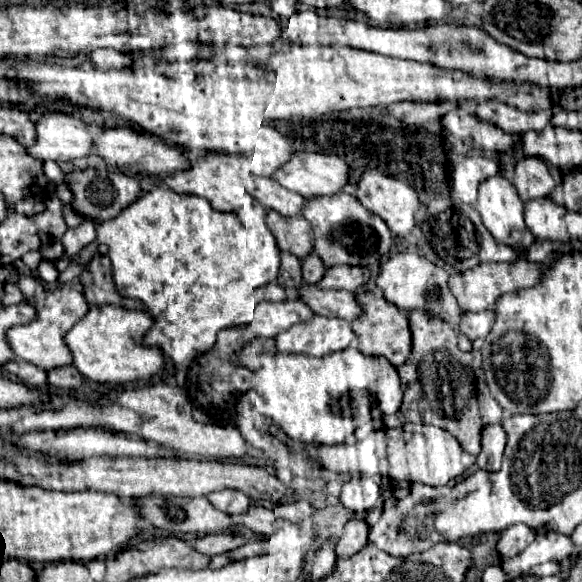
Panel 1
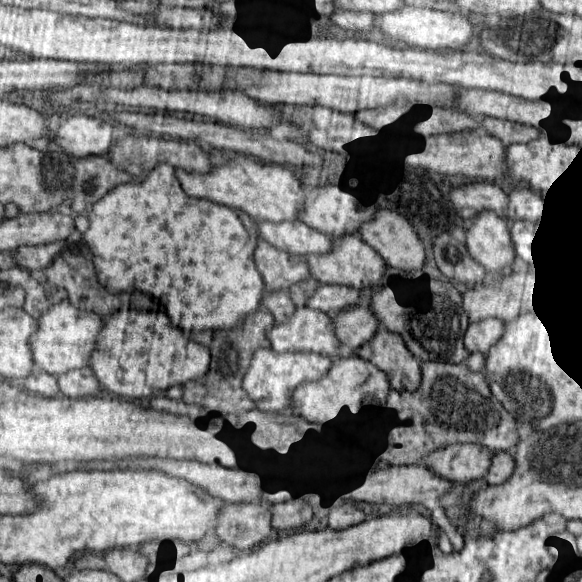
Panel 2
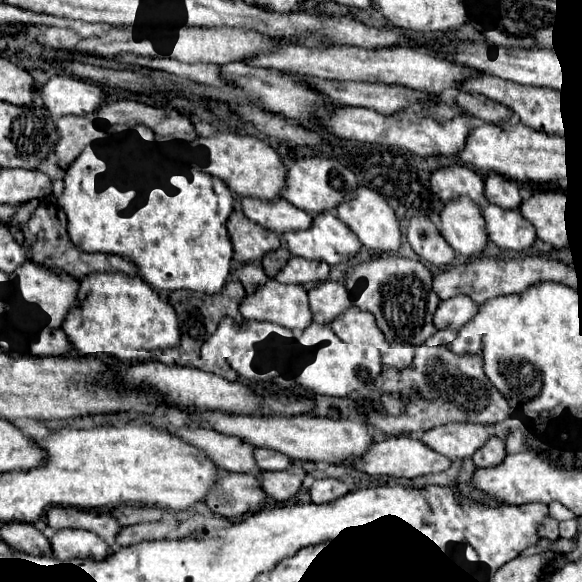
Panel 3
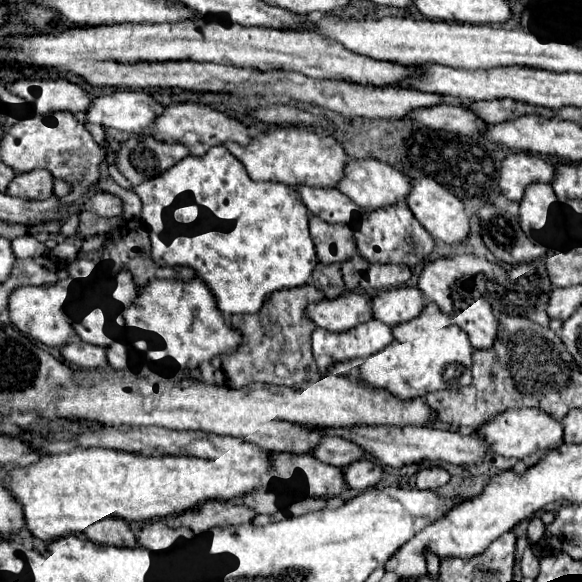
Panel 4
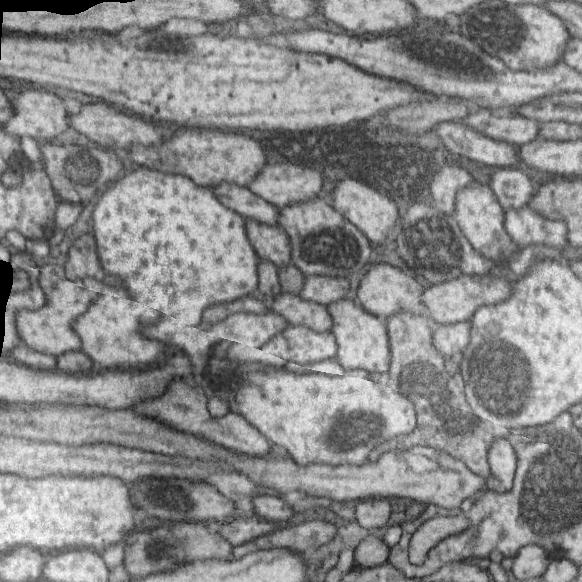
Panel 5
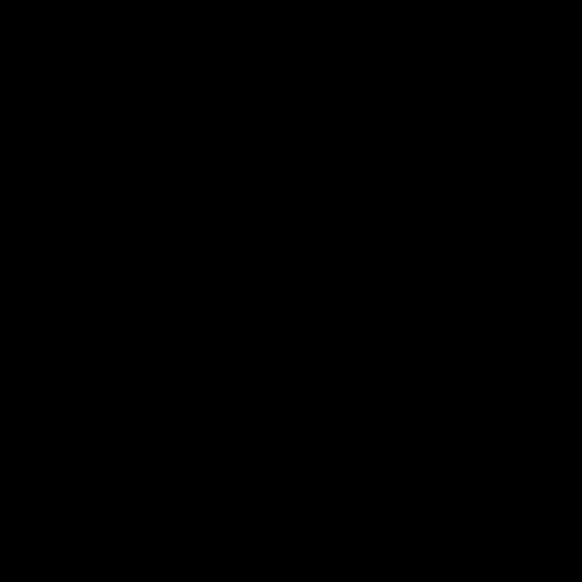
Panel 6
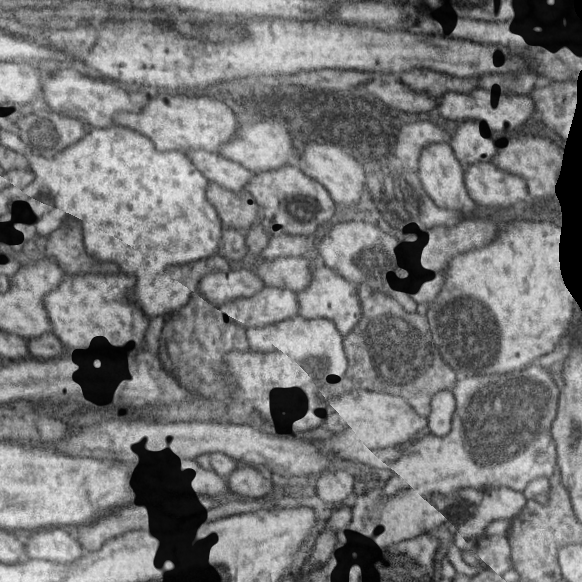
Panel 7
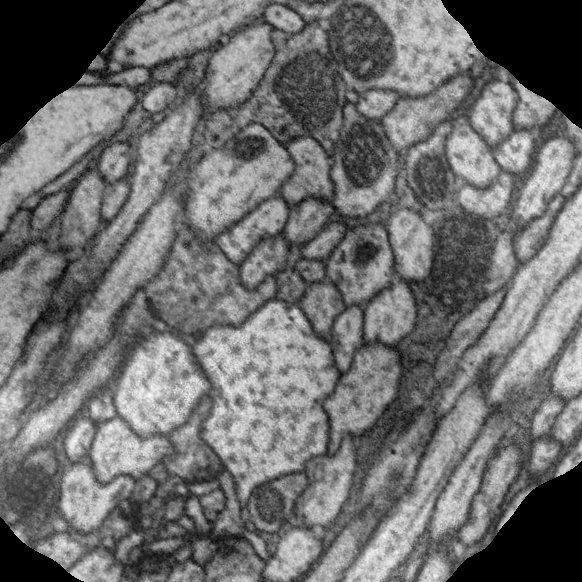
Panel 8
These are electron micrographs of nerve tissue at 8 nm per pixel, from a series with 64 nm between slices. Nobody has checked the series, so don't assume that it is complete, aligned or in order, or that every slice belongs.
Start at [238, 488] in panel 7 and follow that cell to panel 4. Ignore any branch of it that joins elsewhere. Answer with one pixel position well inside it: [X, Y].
[362, 475]

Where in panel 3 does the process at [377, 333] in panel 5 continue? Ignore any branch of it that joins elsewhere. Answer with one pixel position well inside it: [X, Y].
[357, 328]

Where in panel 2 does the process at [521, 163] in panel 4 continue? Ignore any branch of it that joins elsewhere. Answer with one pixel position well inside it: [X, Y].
[469, 200]

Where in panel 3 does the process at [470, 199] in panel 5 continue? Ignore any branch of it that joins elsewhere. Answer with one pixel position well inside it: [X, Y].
[462, 225]

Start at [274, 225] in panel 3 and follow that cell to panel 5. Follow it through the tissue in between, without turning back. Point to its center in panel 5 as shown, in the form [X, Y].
[240, 199]

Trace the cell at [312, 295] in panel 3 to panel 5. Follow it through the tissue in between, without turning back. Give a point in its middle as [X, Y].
[291, 306]

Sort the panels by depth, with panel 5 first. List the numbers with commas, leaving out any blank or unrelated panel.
5, 1, 7, 8, 4, 2, 3

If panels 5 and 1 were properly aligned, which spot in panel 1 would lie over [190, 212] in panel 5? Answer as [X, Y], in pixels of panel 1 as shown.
[204, 235]

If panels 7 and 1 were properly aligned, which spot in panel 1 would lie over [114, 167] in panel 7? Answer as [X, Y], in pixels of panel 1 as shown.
[175, 226]

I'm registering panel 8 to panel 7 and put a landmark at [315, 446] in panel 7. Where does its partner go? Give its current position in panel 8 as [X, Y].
[180, 139]

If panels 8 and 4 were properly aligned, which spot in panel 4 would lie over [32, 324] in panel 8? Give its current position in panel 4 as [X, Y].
[139, 459]

